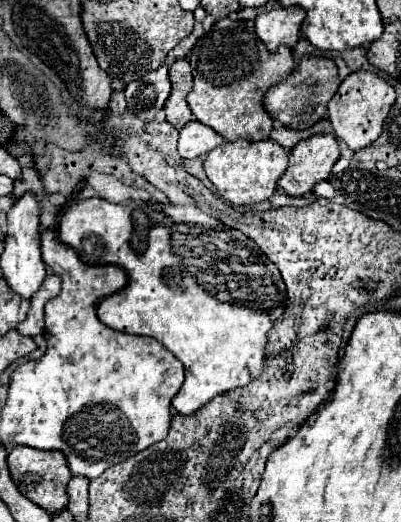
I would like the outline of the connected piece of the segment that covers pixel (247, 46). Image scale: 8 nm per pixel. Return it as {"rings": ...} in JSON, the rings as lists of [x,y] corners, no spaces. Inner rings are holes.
{"rings":[[[227,17],[203,33],[201,41],[197,41],[189,53],[189,63],[195,83],[187,95],[187,103],[197,121],[213,127],[227,141],[237,141],[241,137],[261,141],[269,137],[273,119],[265,113],[263,95],[295,69],[289,47],[267,51],[255,33],[253,21],[233,21]]]}

